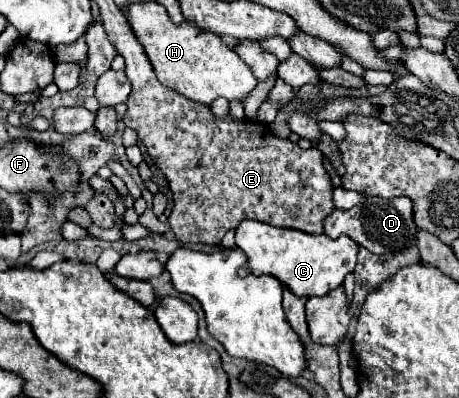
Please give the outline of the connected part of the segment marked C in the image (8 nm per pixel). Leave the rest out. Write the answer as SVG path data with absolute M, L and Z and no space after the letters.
M247 219L235 229L235 243L247 255L247 269L253 275L273 275L297 297L327 295L331 289L343 285L345 275L351 273L357 263L357 243L347 235L331 239L325 233L311 235Z

